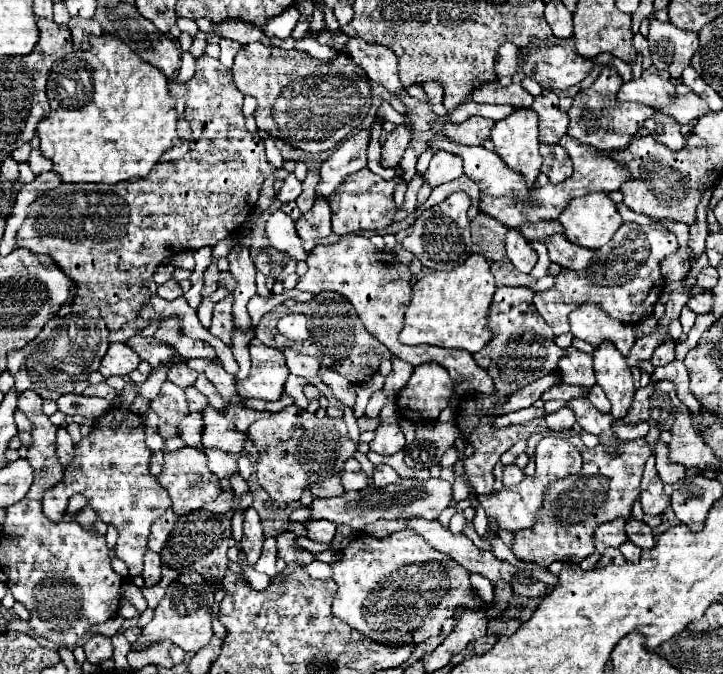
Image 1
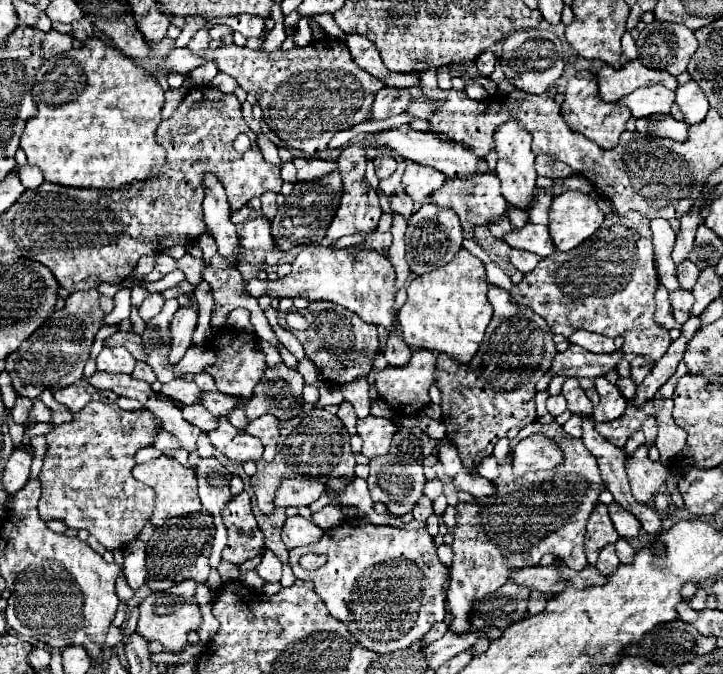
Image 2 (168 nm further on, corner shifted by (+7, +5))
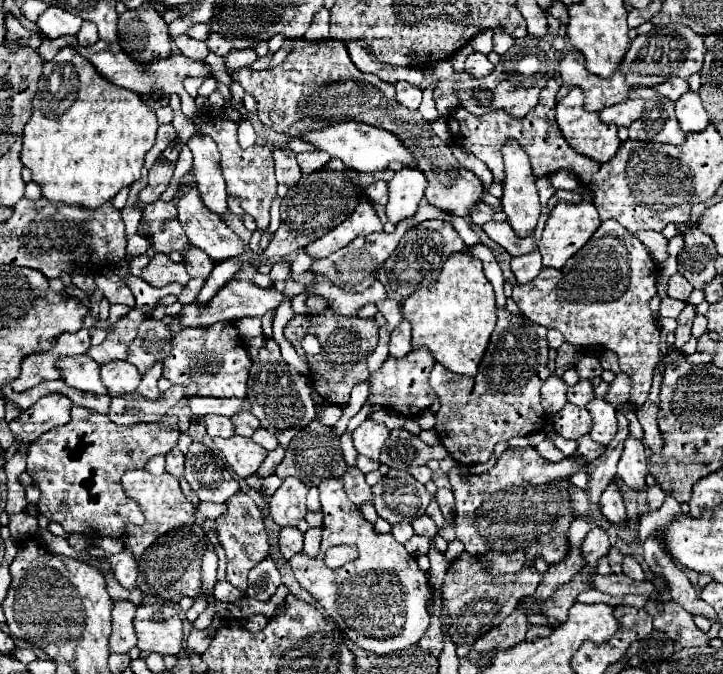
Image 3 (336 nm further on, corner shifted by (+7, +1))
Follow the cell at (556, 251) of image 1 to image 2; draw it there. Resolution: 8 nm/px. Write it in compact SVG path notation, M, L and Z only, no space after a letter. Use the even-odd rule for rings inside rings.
M526 223L522 229L512 229L510 233L506 233L502 237L502 241L506 241L514 249L524 249L524 251L536 253L540 257L548 257L556 251L556 249L552 249L552 239L548 235L546 225Z

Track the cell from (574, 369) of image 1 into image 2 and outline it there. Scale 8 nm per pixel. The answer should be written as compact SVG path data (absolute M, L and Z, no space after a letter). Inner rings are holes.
M568 377L564 387L562 387L562 395L566 397L568 401L568 411L572 415L578 415L578 417L588 417L592 419L592 409L594 405L590 403L590 399L584 395L582 387L578 385L578 379L576 377Z

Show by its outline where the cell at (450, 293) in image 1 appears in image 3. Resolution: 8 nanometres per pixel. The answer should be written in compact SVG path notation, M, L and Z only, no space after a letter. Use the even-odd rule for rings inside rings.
M464 251L448 257L438 281L414 291L402 303L402 315L412 325L412 347L426 347L432 357L452 373L474 377L482 353L496 325L496 303L492 283L486 279L482 263Z

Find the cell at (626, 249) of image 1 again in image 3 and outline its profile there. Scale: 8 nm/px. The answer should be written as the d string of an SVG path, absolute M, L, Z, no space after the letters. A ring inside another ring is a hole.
M608 219L602 221L602 225L596 229L592 241L588 241L588 245L584 245L584 249L580 249L576 257L568 259L568 265L564 265L564 269L544 267L540 275L530 283L514 285L512 299L520 307L520 313L524 313L530 321L544 325L546 329L558 329L568 343L580 349L598 345L618 353L620 369L628 373L634 383L630 401L640 407L648 399L652 373L660 359L660 329L650 311L650 299L656 295L656 273L658 267L640 239L624 229L616 219Z

